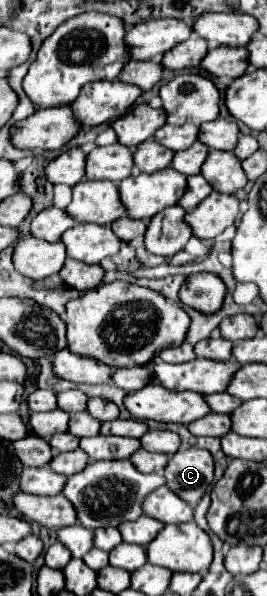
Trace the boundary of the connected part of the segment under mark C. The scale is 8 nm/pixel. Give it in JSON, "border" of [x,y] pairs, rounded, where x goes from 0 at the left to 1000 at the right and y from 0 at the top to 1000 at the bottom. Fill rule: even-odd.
{"border":[[[730,748],[670,755],[618,782],[625,815],[715,852],[730,852],[798,812],[798,785],[798,765],[783,755]]]}

